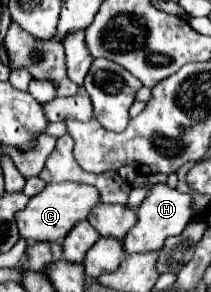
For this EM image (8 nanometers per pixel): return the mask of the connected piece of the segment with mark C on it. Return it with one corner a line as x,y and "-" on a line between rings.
50,183
46,185
44,191
40,191
38,195
34,195
26,209
18,213
16,221
18,221
18,229
20,229
20,237
26,237
30,243
38,243
38,241
58,241
62,243
64,237
74,229
76,223
88,219
90,211
100,203
98,201
98,189
94,189
92,185
84,185
84,183

